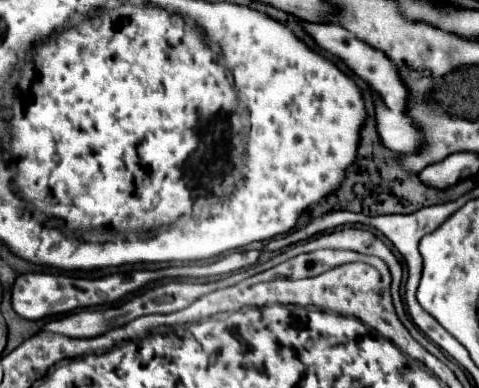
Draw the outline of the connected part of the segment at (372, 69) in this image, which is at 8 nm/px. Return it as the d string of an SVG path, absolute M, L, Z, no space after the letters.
M304 24L304 28L316 40L316 44L320 48L342 58L356 76L360 76L362 80L366 80L372 86L372 90L376 92L376 98L378 98L376 124L378 124L378 134L380 134L384 146L394 152L414 152L414 148L418 148L418 140L422 140L422 136L418 136L418 128L414 128L414 124L410 124L410 116L406 116L406 96L410 96L410 92L406 92L406 84L402 84L402 80L398 80L398 68L394 68L394 60L390 60L384 52L370 48L370 44L350 36L350 32L346 32L340 26Z

